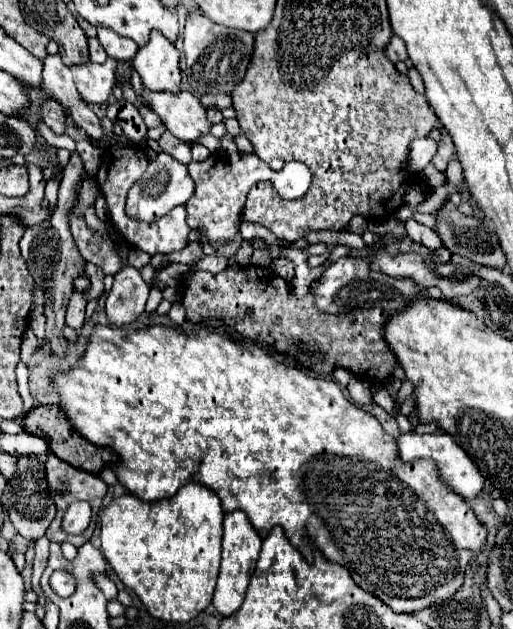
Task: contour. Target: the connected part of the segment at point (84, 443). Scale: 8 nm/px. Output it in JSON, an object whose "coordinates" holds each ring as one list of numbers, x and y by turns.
{"coordinates":[[97,323,93,327,93,333,91,333,87,345,85,345,85,353,77,359,77,365,65,373,53,375,51,387,59,395,59,403,57,403,59,407,57,405,39,405,39,407,27,411,27,415,23,417,21,423,23,423,25,431,39,435,43,439,51,439,47,443,51,443,53,451,61,451,61,453,55,453,59,459,67,461,69,465,75,465,77,469,83,469,83,471,89,471,95,475,109,463,109,467,115,471,119,483,125,485,133,495,141,497,143,501,169,499,187,481,203,483,219,495,225,513,231,513,235,509,245,511,245,515,251,519,253,527,261,535,267,535,275,525,281,525,285,529,285,533,289,535,289,539,295,541,295,545,301,549,301,553,307,559,311,555,311,549,309,549,309,543,303,539,305,539,305,535,309,535,315,541,315,545,319,547,319,551,329,561,347,567,349,573,353,575,355,583,361,589,365,589,371,595,375,595,377,599,381,599,395,613,415,613,419,609,427,609,429,605,441,603,447,597,451,597,463,585,463,575,465,575,467,563,485,543,487,529,477,521,477,517,473,515,473,511,469,509,469,505,465,503,465,499,461,495,453,493,447,485,439,483,433,463,431,461,403,463,397,455,395,439,381,429,379,421,371,413,367,413,361,407,355,407,351,401,347,401,341,387,335,381,305,375,303,369,299,369,297,365,289,365,285,361,275,359,263,347,253,347,251,351,243,349,241,345,231,341,227,335,221,335,213,327,185,331,183,327,167,327,167,325,133,329,133,327,115,327,115,325,99,325]]}

